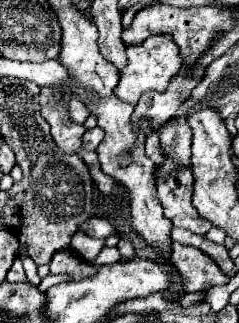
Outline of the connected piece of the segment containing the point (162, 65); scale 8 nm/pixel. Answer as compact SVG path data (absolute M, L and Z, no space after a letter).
M152 34L142 44L130 44L130 46L126 46L126 54L128 54L128 64L120 72L120 82L118 82L114 94L132 106L148 90L166 92L168 84L172 82L172 76L176 76L176 72L182 68L178 48L172 40L172 36L168 36L168 34Z

